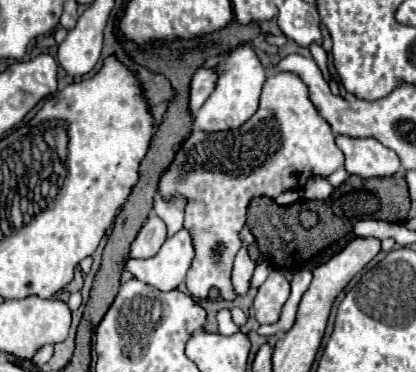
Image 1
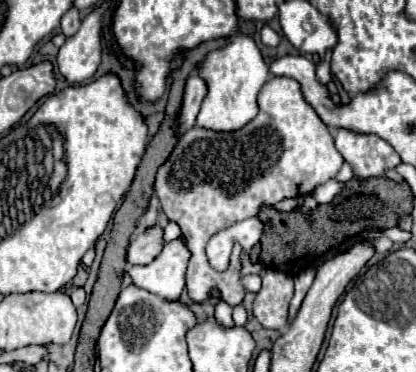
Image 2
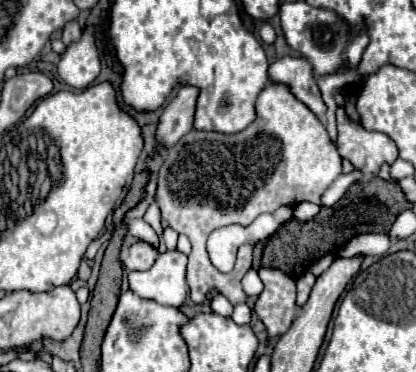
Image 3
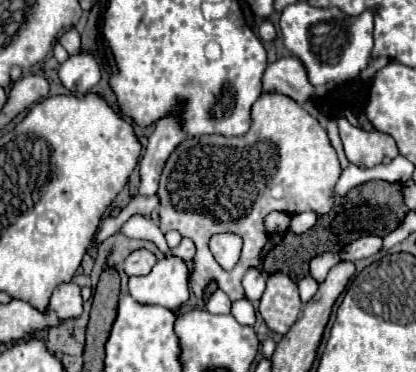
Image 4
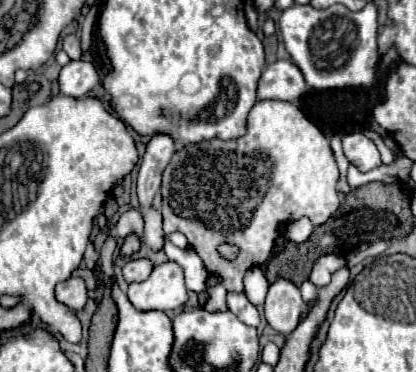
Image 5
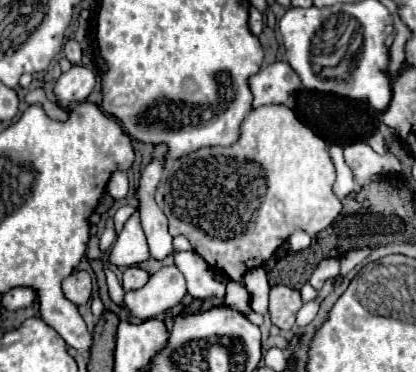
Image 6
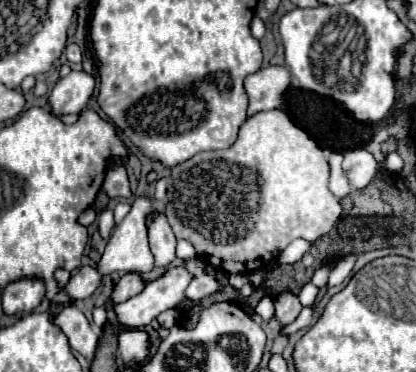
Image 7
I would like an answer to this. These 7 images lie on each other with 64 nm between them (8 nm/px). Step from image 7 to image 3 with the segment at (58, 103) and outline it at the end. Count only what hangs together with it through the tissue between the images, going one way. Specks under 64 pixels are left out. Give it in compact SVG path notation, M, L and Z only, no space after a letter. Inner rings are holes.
M84 26L80 40L66 46L58 62L60 78L74 90L84 90L100 74L100 58L94 42L94 26Z

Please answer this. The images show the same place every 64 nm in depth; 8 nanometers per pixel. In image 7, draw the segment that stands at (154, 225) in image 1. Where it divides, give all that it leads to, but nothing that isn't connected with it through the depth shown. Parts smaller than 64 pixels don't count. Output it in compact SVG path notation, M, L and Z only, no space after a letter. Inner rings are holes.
M128 272L128 274L124 274L124 276L116 282L116 286L114 286L114 292L112 292L112 300L114 300L114 304L124 302L124 300L136 296L138 292L144 290L144 286L146 286L146 282L142 280L140 274L136 274L136 272Z

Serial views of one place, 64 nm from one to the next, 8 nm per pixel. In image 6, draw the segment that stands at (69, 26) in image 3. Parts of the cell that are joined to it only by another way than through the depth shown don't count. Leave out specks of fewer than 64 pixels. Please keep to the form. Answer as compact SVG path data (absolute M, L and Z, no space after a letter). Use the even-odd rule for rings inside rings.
M74 38L64 44L64 54L72 64L80 64L80 44Z

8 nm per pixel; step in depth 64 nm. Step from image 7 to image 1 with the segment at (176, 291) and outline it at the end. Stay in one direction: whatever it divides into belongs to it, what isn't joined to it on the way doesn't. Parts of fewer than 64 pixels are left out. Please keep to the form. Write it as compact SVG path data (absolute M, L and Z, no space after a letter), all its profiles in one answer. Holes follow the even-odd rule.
M182 228L174 236L170 236L156 256L152 258L130 258L126 268L134 274L134 278L152 284L166 292L168 288L178 288L184 282L184 276L194 260L194 244L190 230Z

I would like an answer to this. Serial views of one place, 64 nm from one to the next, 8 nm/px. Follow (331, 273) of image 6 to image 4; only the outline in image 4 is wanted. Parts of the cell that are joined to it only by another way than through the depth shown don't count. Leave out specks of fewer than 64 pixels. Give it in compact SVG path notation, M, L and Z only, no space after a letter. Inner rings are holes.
M326 252L322 256L316 256L312 262L310 262L310 276L320 282L324 280L324 276L328 274L328 270L332 266L336 266L340 262L340 256L338 254L332 254L332 252Z

